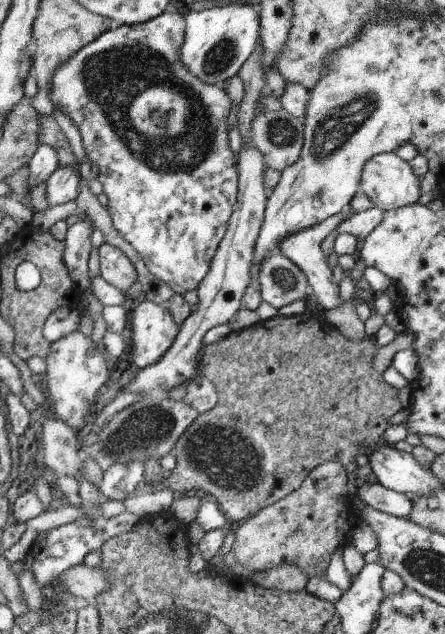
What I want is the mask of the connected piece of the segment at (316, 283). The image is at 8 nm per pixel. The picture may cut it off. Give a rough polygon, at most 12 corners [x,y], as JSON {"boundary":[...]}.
{"boundary":[[348,207],[278,247],[310,280],[322,312],[340,306],[322,241],[355,212]]}

